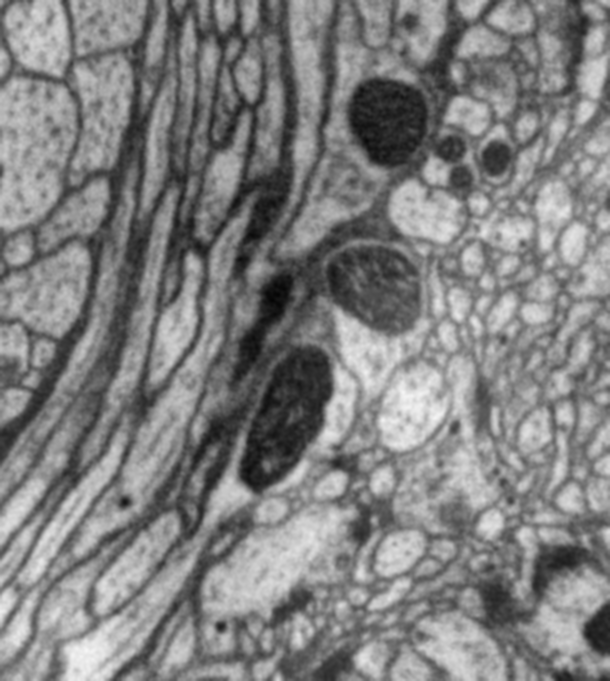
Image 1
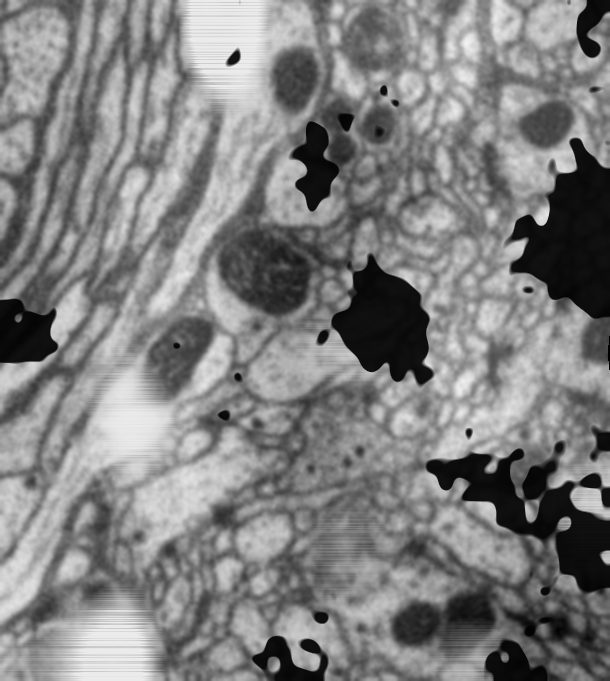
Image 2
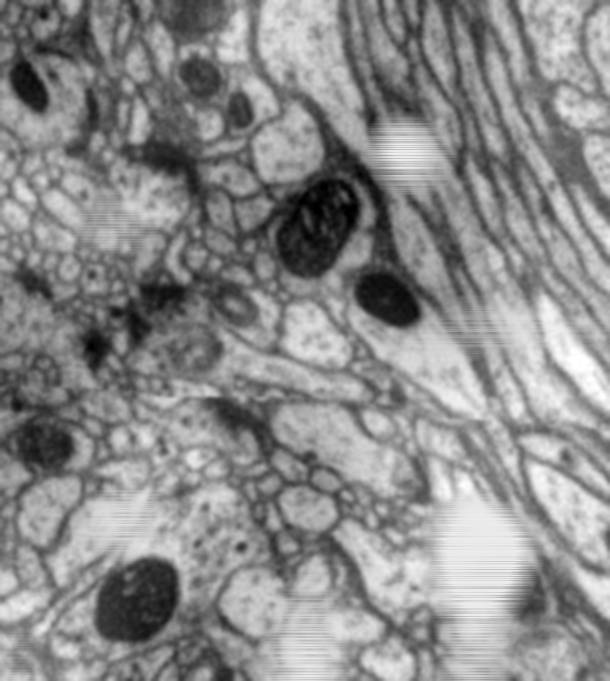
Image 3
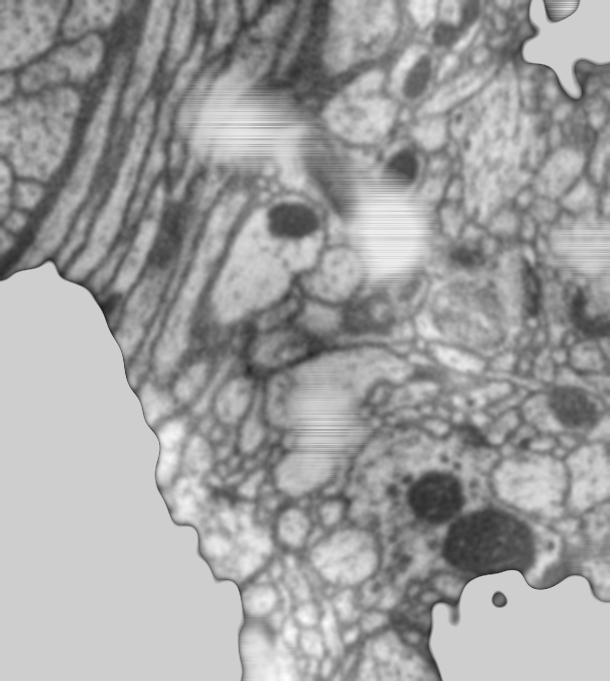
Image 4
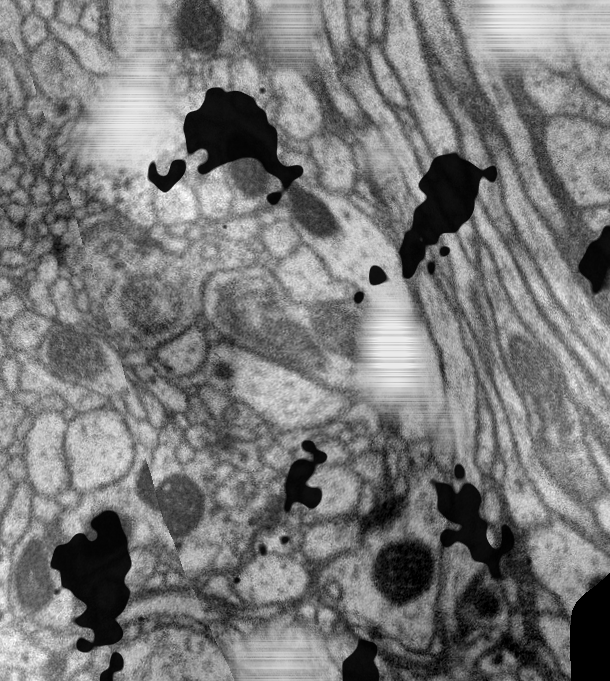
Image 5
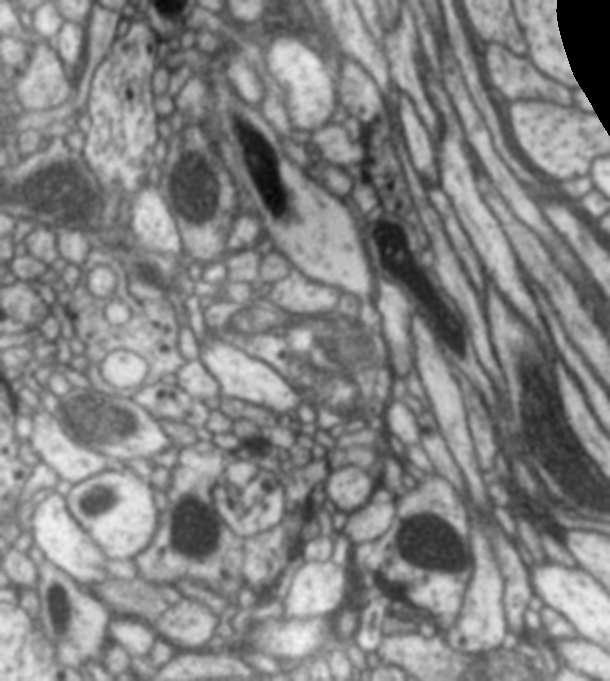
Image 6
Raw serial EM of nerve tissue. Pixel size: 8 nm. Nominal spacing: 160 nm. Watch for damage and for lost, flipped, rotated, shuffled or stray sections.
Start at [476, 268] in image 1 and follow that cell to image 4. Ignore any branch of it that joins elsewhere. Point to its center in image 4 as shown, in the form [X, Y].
[428, 198]

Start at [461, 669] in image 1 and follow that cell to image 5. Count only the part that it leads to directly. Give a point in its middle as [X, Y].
[274, 579]

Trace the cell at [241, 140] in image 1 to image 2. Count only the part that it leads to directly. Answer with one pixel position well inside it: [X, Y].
[122, 217]

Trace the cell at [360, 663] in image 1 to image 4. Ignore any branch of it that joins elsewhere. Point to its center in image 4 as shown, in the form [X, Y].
[256, 602]

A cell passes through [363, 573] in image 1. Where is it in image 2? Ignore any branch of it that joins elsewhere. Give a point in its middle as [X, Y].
[228, 572]

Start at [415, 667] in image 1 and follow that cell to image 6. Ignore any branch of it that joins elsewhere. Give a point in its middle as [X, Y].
[372, 521]

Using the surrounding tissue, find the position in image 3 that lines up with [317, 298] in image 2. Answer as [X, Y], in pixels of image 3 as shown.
[264, 267]

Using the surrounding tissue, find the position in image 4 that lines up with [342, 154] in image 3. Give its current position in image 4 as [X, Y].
[320, 119]

